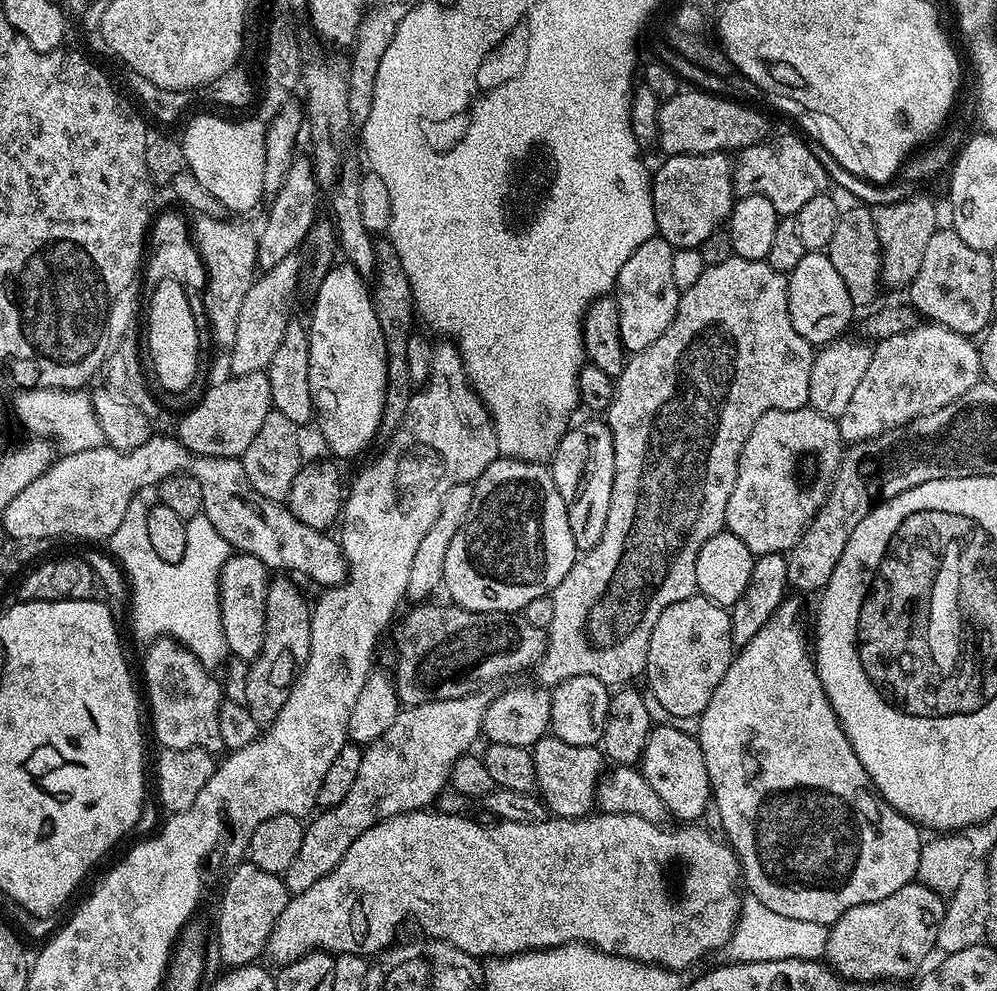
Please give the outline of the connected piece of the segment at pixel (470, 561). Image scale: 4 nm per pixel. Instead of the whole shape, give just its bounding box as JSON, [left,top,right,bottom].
[443,458,578,613]

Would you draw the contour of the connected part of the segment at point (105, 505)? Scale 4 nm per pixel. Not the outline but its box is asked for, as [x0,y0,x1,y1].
[2,434,348,588]

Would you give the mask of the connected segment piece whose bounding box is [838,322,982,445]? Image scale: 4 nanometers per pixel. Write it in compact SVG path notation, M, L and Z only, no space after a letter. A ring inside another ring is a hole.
M921 323L894 338L879 341L872 349L870 366L862 374L862 382L854 389L854 398L846 406L846 414L838 417L840 438L849 445L858 444L861 440L873 440L884 432L902 428L914 418L930 414L966 394L974 385L981 383L980 349L969 337L958 334L940 324Z

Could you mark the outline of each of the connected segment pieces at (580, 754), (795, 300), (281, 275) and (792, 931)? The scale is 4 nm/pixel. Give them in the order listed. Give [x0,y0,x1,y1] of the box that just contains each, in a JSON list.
[[530,734,606,820],[787,252,854,346],[228,254,300,376],[726,898,829,962]]

